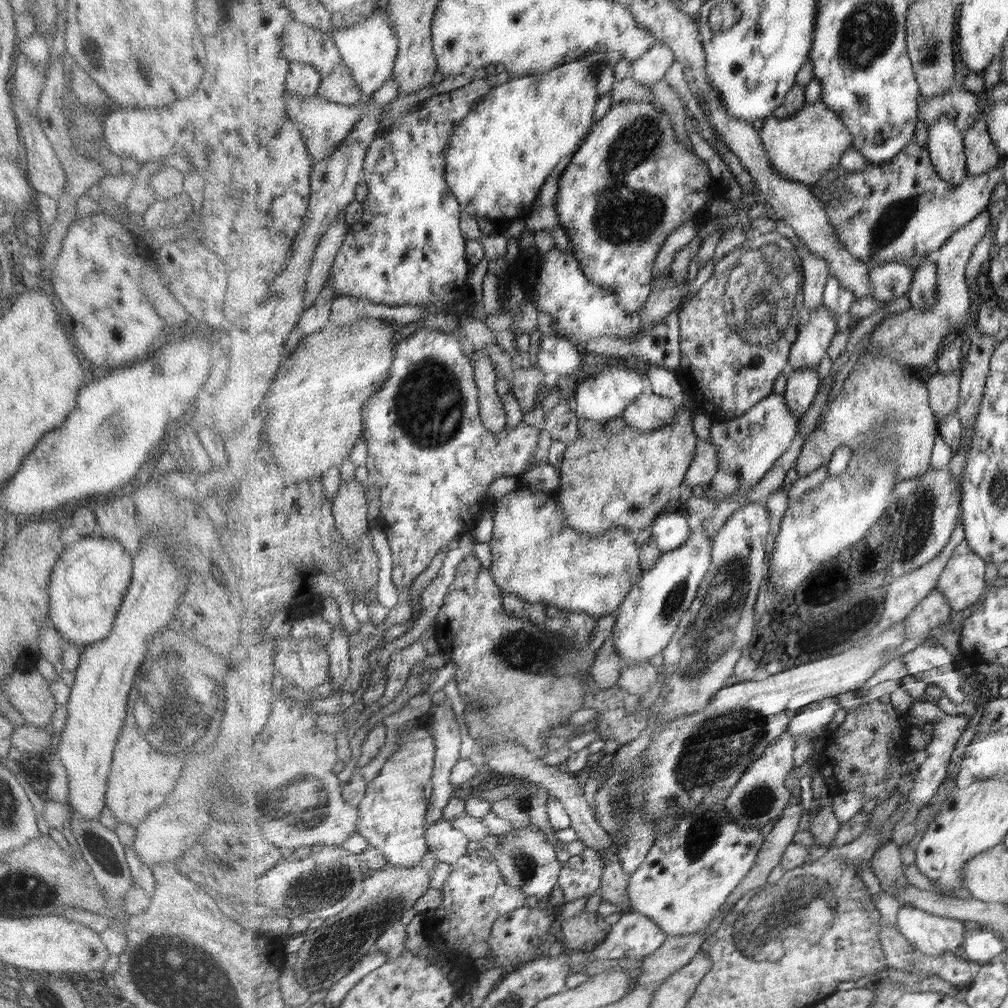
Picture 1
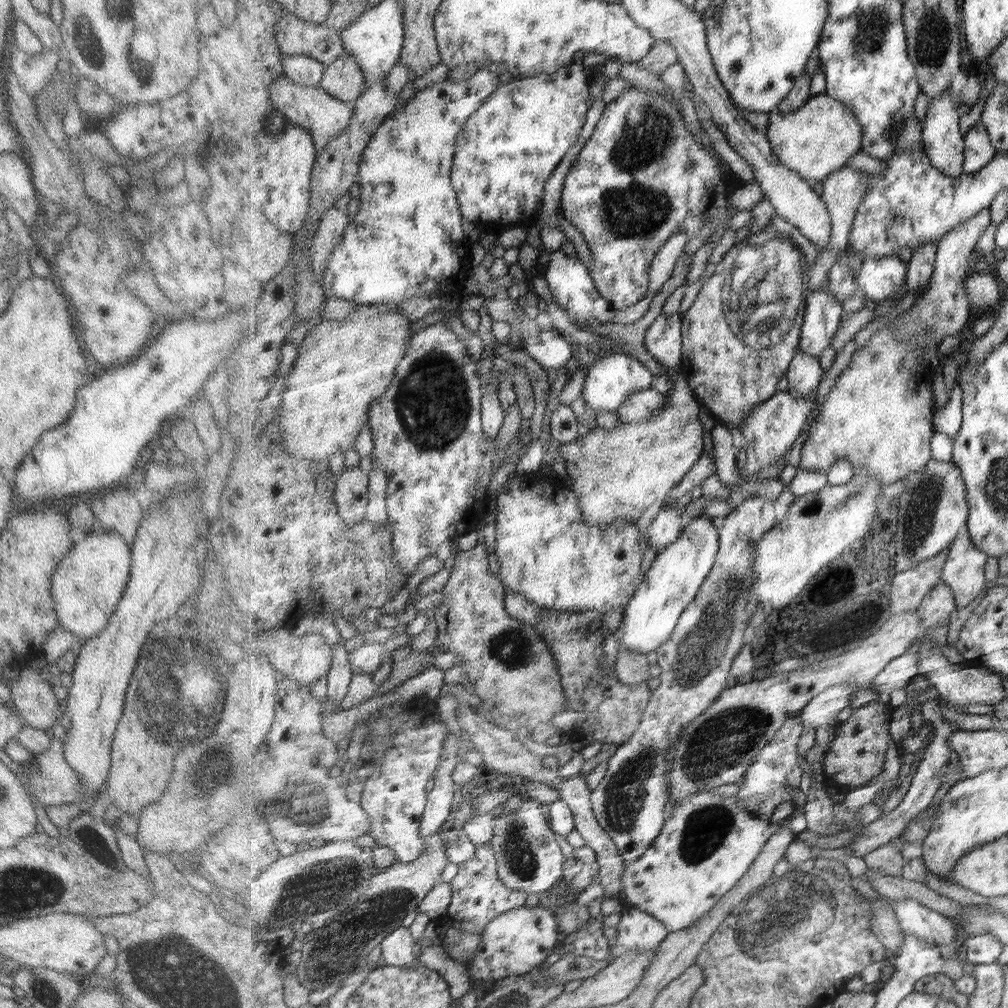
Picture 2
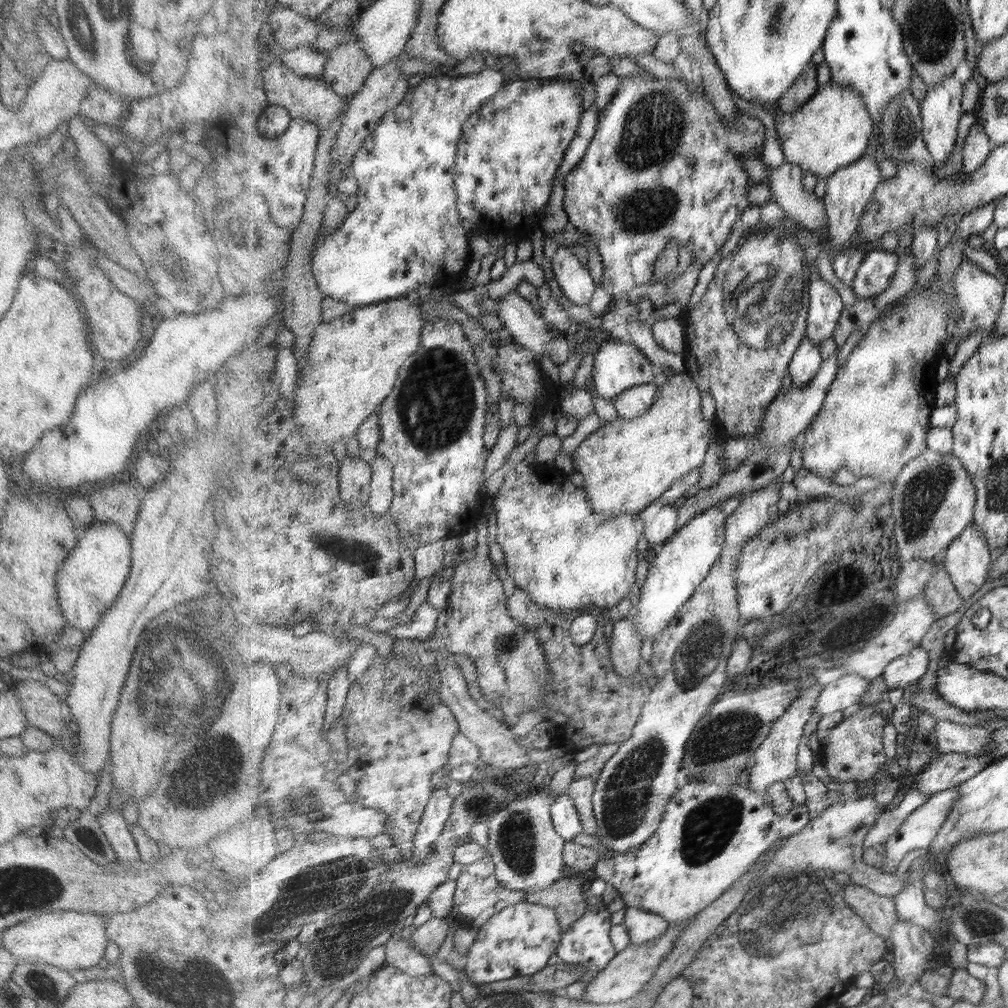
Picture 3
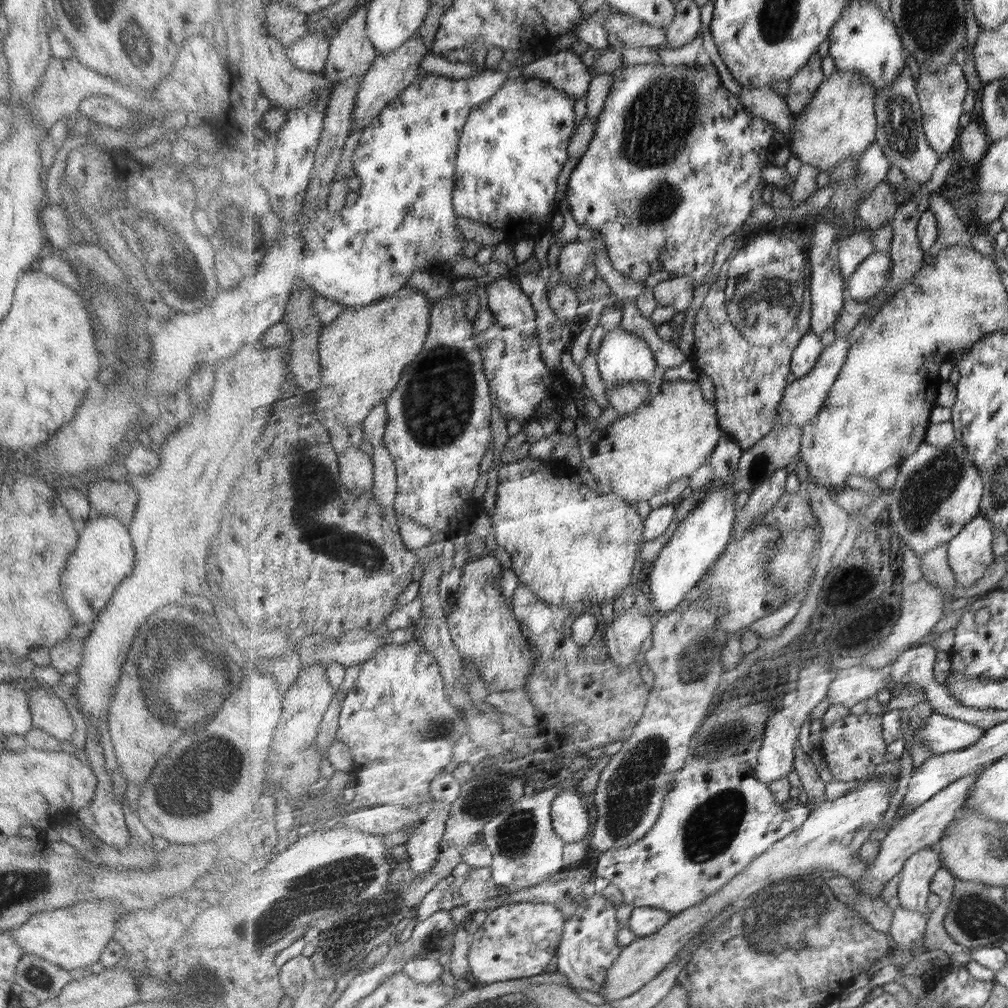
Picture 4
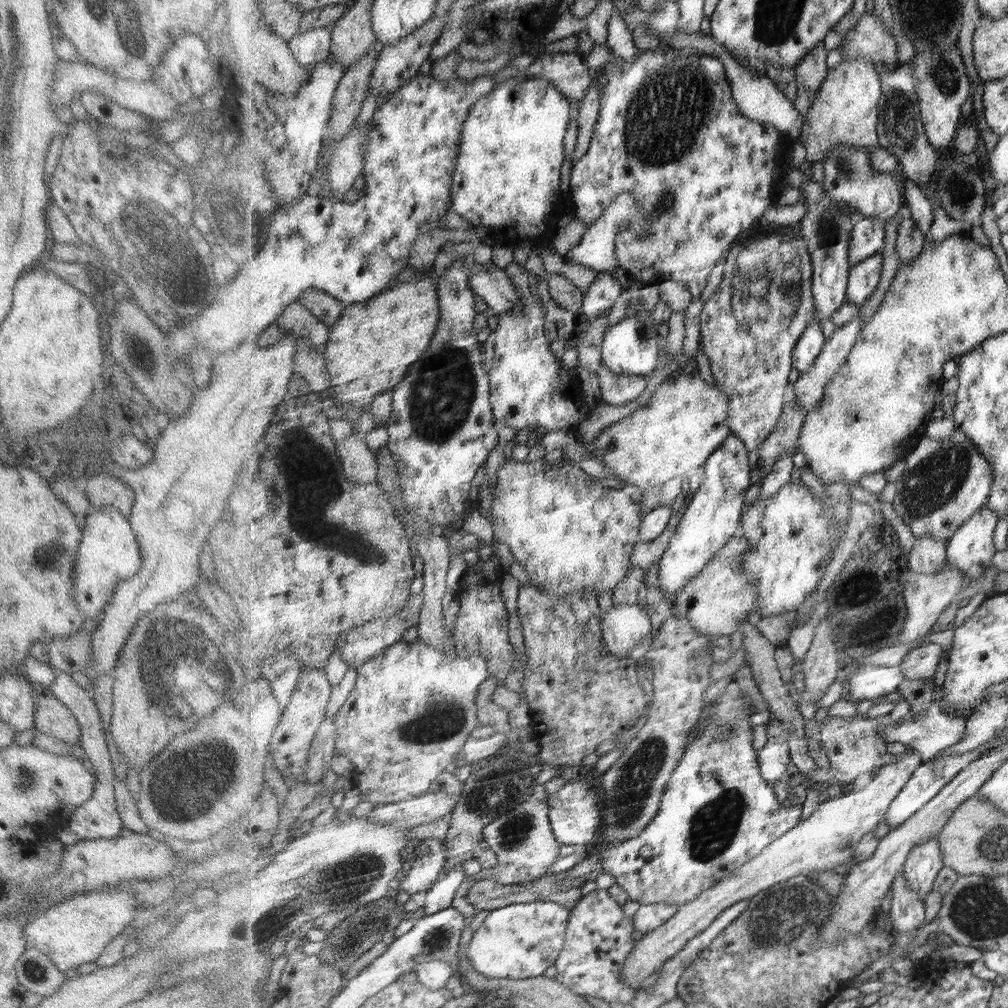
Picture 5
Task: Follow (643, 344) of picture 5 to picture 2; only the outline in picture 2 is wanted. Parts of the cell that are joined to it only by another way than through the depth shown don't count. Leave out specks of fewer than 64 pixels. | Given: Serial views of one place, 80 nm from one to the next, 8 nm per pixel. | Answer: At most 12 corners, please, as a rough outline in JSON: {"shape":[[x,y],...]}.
{"shape":[[623,347],[590,365],[582,397],[615,413],[652,388],[653,374]]}

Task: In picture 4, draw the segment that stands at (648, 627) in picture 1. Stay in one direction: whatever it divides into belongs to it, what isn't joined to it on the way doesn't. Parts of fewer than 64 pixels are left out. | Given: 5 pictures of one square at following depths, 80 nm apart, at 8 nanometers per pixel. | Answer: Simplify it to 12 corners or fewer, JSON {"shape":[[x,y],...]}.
{"shape":[[729,433],[706,496],[646,570],[657,615],[683,604],[726,552],[728,486],[745,452]]}

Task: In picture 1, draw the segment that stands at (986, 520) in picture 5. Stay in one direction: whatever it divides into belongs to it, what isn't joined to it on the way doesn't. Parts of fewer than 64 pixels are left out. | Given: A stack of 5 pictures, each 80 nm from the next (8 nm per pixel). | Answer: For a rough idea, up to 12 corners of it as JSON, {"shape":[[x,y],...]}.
{"shape":[[964,540],[937,590],[954,613],[985,592],[987,562]]}

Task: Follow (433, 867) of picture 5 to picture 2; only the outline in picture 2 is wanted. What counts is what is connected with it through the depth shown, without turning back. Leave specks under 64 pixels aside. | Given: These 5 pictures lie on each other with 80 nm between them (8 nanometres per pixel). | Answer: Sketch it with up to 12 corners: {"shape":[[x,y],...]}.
{"shape":[[449,733],[421,820],[439,834],[455,806],[460,738]]}

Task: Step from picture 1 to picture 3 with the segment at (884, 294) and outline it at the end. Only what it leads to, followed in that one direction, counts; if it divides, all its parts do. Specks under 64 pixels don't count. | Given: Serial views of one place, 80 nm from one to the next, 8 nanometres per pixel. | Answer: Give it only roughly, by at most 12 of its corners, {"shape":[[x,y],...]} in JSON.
{"shape":[[868,252],[852,290],[858,299],[890,288],[900,256]]}

